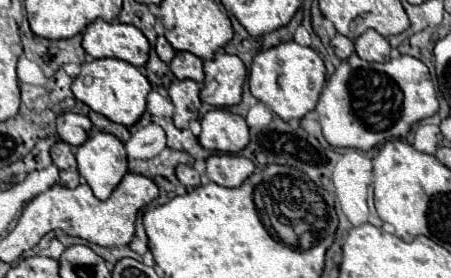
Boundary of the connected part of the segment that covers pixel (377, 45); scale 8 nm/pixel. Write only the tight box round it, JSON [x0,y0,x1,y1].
[354,30,390,62]

